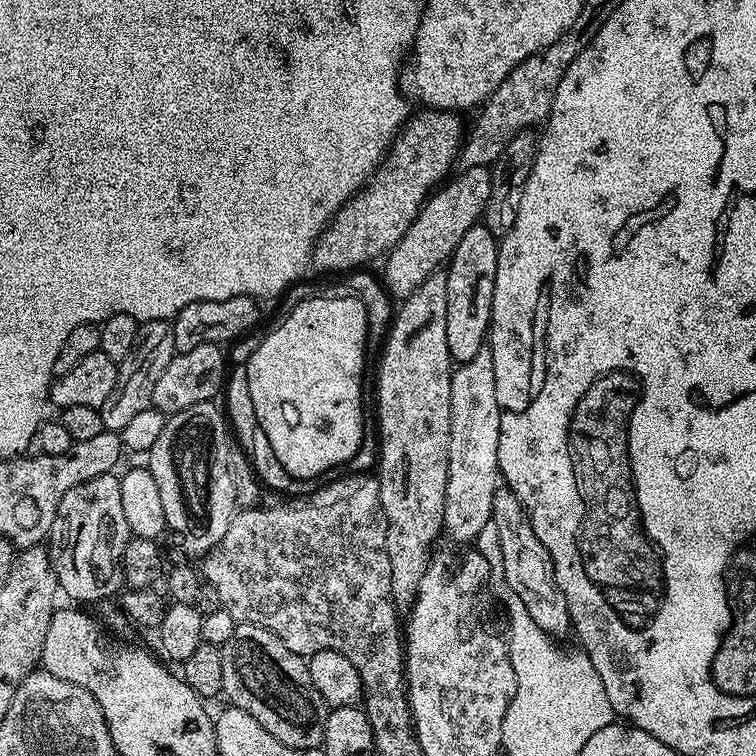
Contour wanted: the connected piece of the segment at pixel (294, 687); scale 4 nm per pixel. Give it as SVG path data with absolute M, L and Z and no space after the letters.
M256 624L239 625L230 642L219 645L219 649L222 654L223 695L228 696L227 703L231 707L246 710L246 714L250 714L258 726L274 734L274 738L286 746L320 748L323 745L324 727L330 709L318 690L314 690L314 682L310 682L310 670L305 657L294 654L294 650L286 650L286 642L282 642L282 638Z

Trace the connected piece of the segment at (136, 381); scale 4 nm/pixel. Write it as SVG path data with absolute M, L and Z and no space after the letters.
M146 320L137 327L136 337L134 338L134 346L130 350L130 354L126 354L126 358L119 364L117 374L111 381L110 387L107 389L107 396L98 409L100 414L101 429L119 434L133 418L141 418L145 415L144 411L152 408L151 395L154 386L162 377L172 357L177 353L174 346L174 334L172 333L172 325L166 320Z

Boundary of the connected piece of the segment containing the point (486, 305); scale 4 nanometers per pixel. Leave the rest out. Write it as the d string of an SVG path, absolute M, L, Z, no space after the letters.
M481 222L462 234L462 242L458 242L446 265L446 346L457 365L470 362L470 358L486 346L488 327L492 324L494 278L498 274L499 253L498 238L490 234Z

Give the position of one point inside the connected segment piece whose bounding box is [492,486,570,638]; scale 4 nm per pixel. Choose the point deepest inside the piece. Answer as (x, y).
(529, 574)

